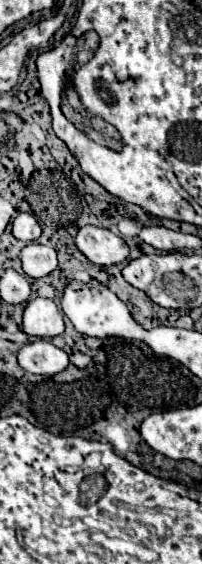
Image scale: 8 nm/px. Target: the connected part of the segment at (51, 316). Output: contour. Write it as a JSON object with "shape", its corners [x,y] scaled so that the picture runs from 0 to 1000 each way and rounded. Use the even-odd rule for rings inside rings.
{"shape":[[[168,530],[119,548],[119,590],[198,598],[198,601],[257,601],[317,587],[307,555],[277,544],[257,530]]]}

